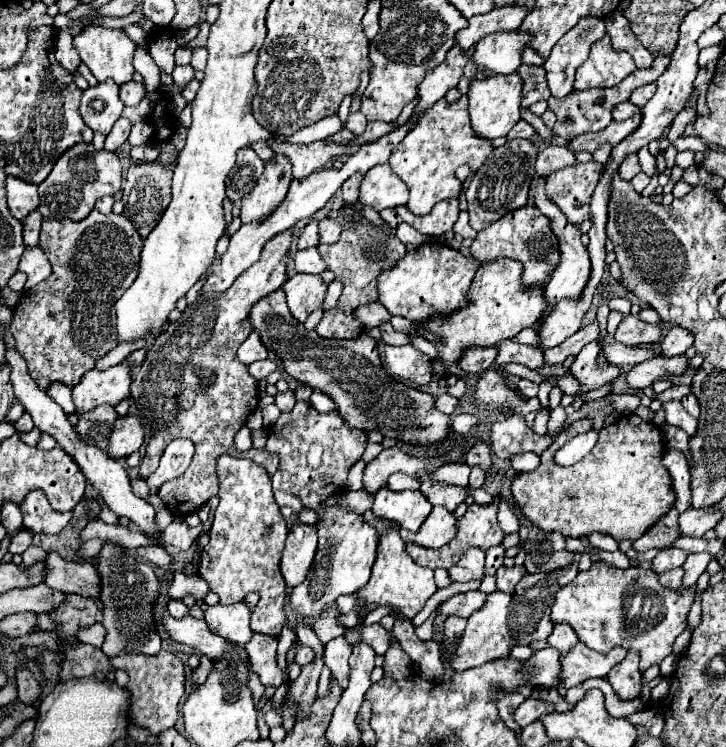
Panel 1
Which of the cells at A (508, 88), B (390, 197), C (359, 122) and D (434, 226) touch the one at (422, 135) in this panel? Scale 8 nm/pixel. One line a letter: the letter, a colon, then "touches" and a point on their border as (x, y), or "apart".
A: touches (470, 121)
B: touches (401, 180)
C: apart
D: touches (431, 209)

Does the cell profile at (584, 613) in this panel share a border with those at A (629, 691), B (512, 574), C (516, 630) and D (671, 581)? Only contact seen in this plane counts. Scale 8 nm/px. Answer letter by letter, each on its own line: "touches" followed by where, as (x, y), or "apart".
A: touches (639, 659)
B: apart
C: touches (554, 597)
D: touches (667, 587)

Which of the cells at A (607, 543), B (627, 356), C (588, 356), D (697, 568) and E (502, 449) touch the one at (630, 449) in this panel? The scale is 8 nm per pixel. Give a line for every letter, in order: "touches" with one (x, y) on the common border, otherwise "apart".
A: touches (604, 533)
B: apart
C: apart
D: apart
E: touches (547, 447)

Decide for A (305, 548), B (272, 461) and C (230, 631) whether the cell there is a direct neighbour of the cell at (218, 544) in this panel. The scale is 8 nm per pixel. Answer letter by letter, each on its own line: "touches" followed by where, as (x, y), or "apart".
A: touches (280, 560)
B: touches (255, 462)
C: touches (250, 620)

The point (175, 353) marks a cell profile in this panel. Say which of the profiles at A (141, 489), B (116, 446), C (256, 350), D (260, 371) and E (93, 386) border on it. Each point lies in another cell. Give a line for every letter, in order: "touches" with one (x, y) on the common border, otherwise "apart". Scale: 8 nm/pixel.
A: touches (140, 475)
B: touches (140, 421)
C: touches (238, 348)
D: touches (251, 375)
E: touches (131, 383)

